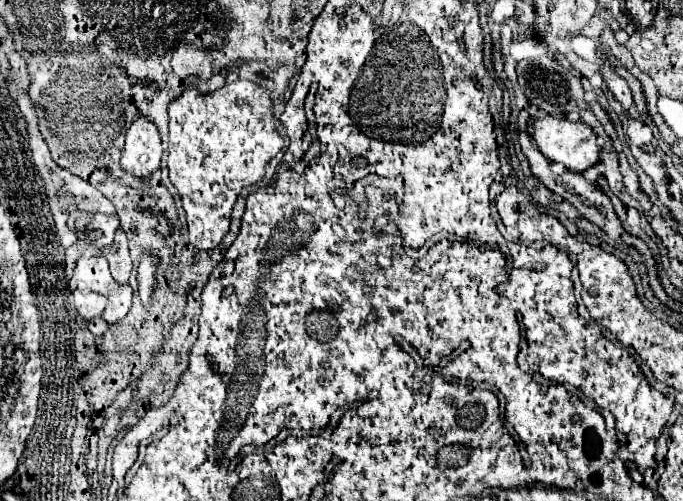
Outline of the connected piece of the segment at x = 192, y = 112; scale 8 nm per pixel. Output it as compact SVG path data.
M234 81L212 93L202 95L196 83L190 83L182 89L182 93L168 103L170 115L170 143L168 143L168 171L170 181L178 189L182 199L182 207L188 219L190 245L196 249L214 249L220 245L230 227L230 213L240 195L240 191L248 185L262 181L266 165L280 153L284 147L284 139L278 135L274 127L272 113L272 97L266 87L254 81Z

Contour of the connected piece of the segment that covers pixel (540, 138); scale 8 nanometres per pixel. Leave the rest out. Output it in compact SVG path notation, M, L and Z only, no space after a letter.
M546 117L546 119L536 119L534 121L534 133L532 133L534 143L538 149L550 159L562 163L570 171L586 171L592 165L598 163L600 157L600 147L596 143L596 133L586 125L586 123L572 123L566 117Z

